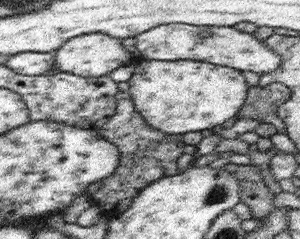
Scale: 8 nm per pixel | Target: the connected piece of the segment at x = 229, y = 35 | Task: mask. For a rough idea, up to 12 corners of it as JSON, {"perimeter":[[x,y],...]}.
{"perimeter":[[164,24],[135,36],[141,58],[250,70],[281,56],[233,26]]}

